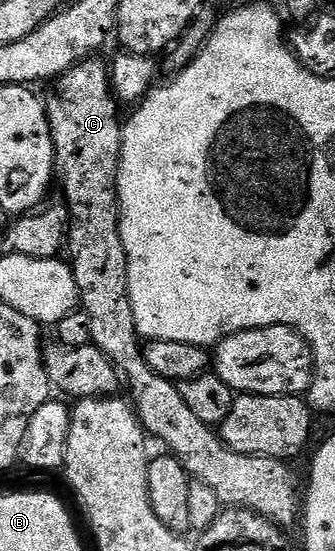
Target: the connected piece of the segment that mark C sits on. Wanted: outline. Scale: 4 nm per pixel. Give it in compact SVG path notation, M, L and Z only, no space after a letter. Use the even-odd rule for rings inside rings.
M87 60L67 70L57 79L58 98L62 101L62 110L50 114L50 135L54 141L54 168L57 181L62 181L62 194L66 197L65 213L68 215L68 261L74 271L76 288L81 309L88 316L90 340L93 346L100 348L104 356L108 356L111 364L118 369L125 385L130 386L129 397L137 413L143 430L151 439L159 438L165 449L184 464L195 482L208 484L212 492L221 500L223 507L251 510L266 518L275 526L289 528L294 517L300 514L300 490L294 487L294 474L285 461L276 458L257 458L255 454L241 454L222 441L211 427L204 425L197 416L192 416L188 404L184 404L184 396L180 396L177 385L169 382L164 376L152 372L148 368L140 335L134 317L128 292L128 276L126 275L126 253L118 235L118 157L122 151L123 123L118 122L119 103L110 89L110 71L107 63Z

